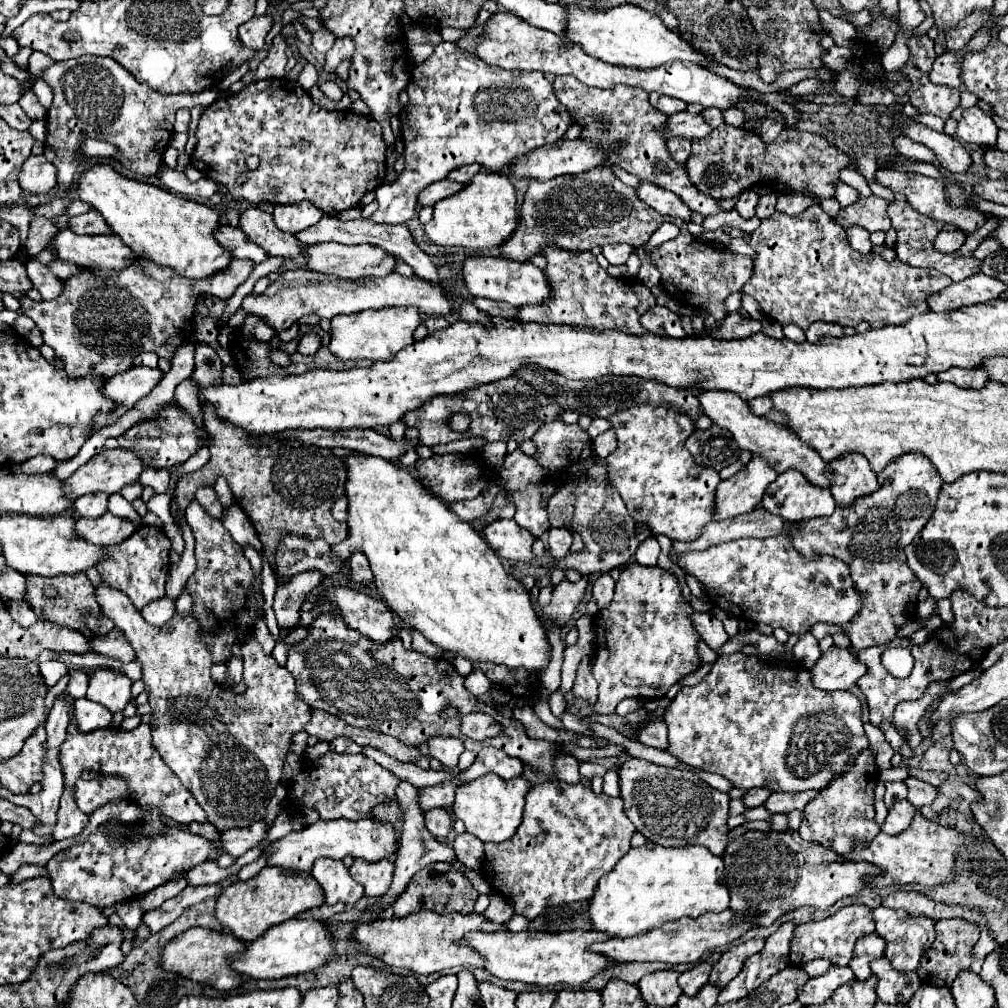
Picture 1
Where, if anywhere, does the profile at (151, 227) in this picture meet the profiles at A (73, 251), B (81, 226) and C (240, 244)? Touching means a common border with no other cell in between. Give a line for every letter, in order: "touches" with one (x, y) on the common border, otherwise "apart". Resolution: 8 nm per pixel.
A: touches (125, 243)
B: touches (105, 220)
C: touches (220, 243)

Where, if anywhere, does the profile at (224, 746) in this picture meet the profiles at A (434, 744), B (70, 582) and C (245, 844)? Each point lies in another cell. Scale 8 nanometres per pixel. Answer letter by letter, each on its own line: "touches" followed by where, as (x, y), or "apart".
A: apart
B: touches (96, 600)
C: touches (240, 826)

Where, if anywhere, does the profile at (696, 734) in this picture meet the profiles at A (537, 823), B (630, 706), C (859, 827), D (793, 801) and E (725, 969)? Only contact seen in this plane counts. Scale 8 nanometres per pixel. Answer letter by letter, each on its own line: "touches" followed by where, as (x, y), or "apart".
A: apart
B: apart
C: touches (847, 767)
D: touches (796, 792)
E: apart

